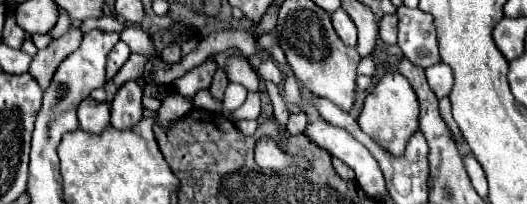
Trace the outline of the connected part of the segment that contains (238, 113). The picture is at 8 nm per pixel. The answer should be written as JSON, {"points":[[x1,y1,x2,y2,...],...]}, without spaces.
{"points":[[249,92,247,94,247,100,245,100,245,104,241,106,241,108,237,108,235,112,231,112,231,118,233,120,243,120,243,118,247,118,247,120,257,120,259,118,259,112,261,112,261,100,259,100,259,92]]}

